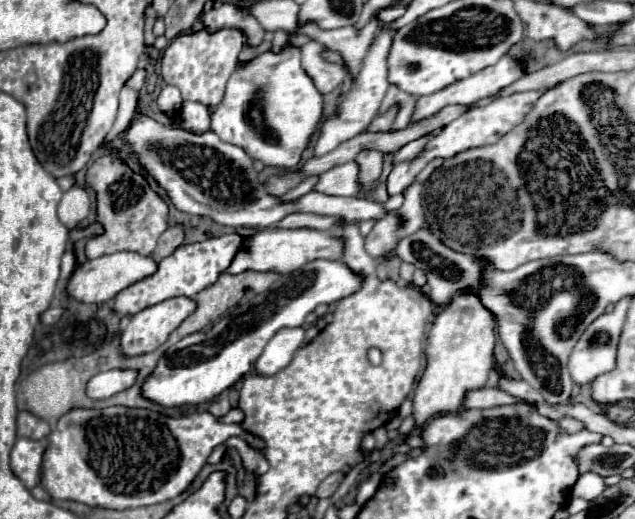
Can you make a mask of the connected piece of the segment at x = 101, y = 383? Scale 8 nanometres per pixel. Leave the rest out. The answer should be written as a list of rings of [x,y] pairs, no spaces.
[[[110,369],[110,371],[98,373],[88,381],[88,397],[94,397],[94,399],[112,397],[114,393],[120,393],[132,387],[134,381],[136,381],[136,371]]]

